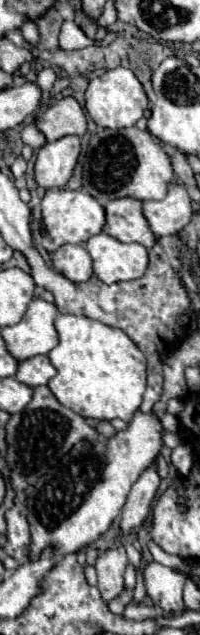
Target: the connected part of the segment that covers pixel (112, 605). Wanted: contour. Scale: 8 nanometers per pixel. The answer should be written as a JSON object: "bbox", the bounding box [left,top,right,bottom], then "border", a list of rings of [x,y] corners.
{"bbox":[107,589,133,614],"border":[[[125,589],[119,597],[110,601],[107,605],[109,607],[109,610],[112,613],[122,614],[125,607],[130,602],[132,602],[132,600],[133,600],[133,591],[132,590],[129,591],[129,590]]]}

